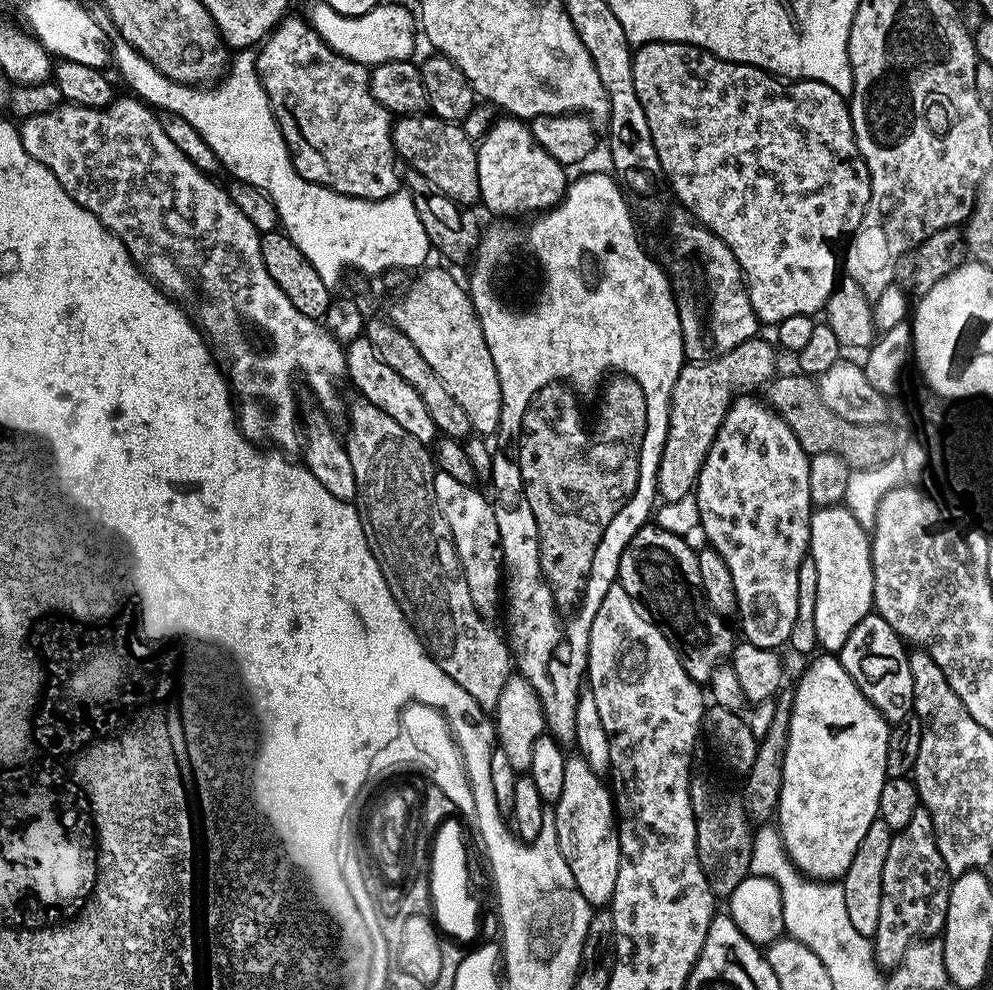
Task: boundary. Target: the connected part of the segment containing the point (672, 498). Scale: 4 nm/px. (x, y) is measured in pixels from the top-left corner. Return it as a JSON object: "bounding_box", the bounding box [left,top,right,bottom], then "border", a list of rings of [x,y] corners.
{"bounding_box":[656,339,777,503],"border":[[[760,339],[742,342],[729,352],[717,355],[717,360],[708,360],[705,364],[685,362],[680,368],[668,396],[668,429],[656,475],[656,495],[663,503],[678,502],[678,498],[693,495],[706,454],[726,418],[734,393],[748,394],[756,390],[752,388],[763,389],[777,375],[777,349]]]}

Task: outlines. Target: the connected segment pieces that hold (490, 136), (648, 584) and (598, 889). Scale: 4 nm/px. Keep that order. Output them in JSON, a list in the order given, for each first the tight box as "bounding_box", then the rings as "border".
[{"bounding_box":[477,118,569,216],"border":[[[500,118],[496,125],[479,138],[477,152],[478,162],[478,190],[481,205],[485,205],[496,216],[516,216],[519,212],[539,214],[560,203],[564,197],[564,189],[568,187],[569,177],[564,177],[565,165],[560,164],[534,138],[531,127],[519,118]]]},{"bounding_box":[618,522,734,682],"border":[[[649,522],[639,528],[630,538],[626,550],[622,550],[618,583],[630,594],[638,614],[642,614],[674,646],[686,674],[697,682],[707,682],[720,664],[725,663],[732,655],[734,639],[732,632],[727,628],[725,617],[716,615],[715,610],[708,605],[702,588],[702,574],[698,574],[697,549],[688,545],[689,541],[678,534],[670,534],[666,530],[657,528],[655,523]]]},{"bounding_box":[554,754,620,906],"border":[[[572,754],[564,761],[562,774],[562,794],[554,805],[556,822],[556,844],[560,848],[562,858],[566,858],[566,866],[570,866],[570,874],[574,874],[576,889],[593,906],[604,906],[611,901],[614,886],[618,882],[618,866],[620,865],[620,830],[618,817],[614,807],[614,796],[609,785],[579,754]]]}]

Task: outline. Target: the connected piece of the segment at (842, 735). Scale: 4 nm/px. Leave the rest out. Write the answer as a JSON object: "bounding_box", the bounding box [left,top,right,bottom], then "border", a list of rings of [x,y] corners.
{"bounding_box":[774,654,890,882],"border":[[[820,654],[812,662],[794,687],[780,801],[774,820],[780,830],[784,853],[792,865],[810,880],[836,882],[843,878],[846,870],[850,870],[850,862],[858,851],[858,842],[862,842],[866,830],[870,830],[870,822],[879,817],[878,798],[882,795],[886,779],[890,724],[860,693],[860,687],[850,678],[850,674],[846,674],[835,655]]]}

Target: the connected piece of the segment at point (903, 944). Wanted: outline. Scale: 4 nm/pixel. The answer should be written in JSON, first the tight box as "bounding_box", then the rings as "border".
{"bounding_box":[870,808,952,970],"border":[[[927,808],[914,810],[910,822],[892,833],[890,851],[882,866],[882,906],[878,910],[878,930],[870,937],[876,965],[881,970],[897,968],[910,946],[943,933],[952,880],[942,862],[934,834],[934,822]]]}

